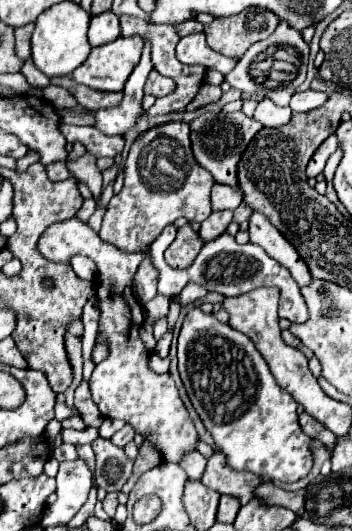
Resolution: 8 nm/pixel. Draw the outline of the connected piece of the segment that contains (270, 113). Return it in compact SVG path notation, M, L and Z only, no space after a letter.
M262 100L254 112L254 118L264 126L278 128L288 124L288 118L292 118L292 108L280 108L272 100Z

